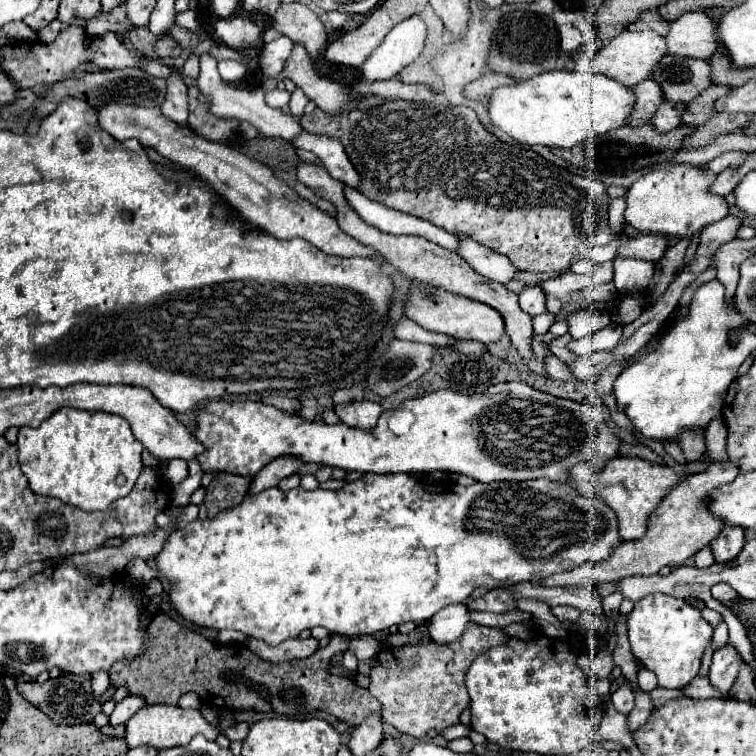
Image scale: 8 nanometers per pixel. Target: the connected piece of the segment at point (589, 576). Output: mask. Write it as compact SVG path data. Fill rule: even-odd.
M712 463L706 471L686 477L680 485L676 485L656 507L656 511L648 517L648 529L640 539L634 541L620 541L608 559L604 561L586 561L584 565L566 571L556 573L540 581L540 585L546 587L598 587L602 583L614 583L626 575L654 575L664 565L676 567L682 565L686 559L690 559L696 551L710 545L710 541L720 533L724 527L722 521L718 521L708 509L706 509L706 495L710 489L716 489L718 485L726 485L728 481L734 481L738 475L738 469L734 469L734 463L728 465L716 465Z

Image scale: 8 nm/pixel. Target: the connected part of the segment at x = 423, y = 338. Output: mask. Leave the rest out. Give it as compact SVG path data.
M400 317L394 325L394 335L396 339L406 339L406 341L420 341L420 343L430 343L430 345L438 345L438 347L454 347L452 337L446 335L438 335L438 333L430 333L426 329L422 329L420 325L416 325L414 321L410 321L408 317Z

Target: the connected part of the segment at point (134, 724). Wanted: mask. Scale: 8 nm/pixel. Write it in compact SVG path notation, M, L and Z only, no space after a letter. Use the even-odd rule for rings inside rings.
M144 705L142 709L136 711L136 715L126 723L126 743L128 747L138 747L138 745L150 745L154 749L170 749L170 747L180 747L188 745L194 735L204 735L206 739L214 741L218 731L212 727L198 709L182 709L178 705Z

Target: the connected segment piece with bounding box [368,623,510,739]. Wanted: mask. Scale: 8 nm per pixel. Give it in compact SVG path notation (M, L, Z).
M470 623L466 633L450 645L406 645L394 651L382 651L374 657L368 691L384 705L384 721L400 733L422 739L432 727L444 731L460 723L460 713L468 705L468 691L464 677L472 661L490 647L506 645L510 637L498 627L484 627Z

